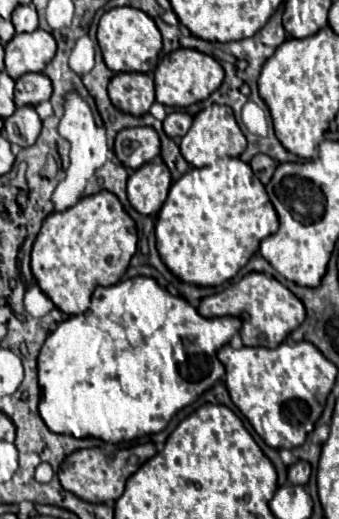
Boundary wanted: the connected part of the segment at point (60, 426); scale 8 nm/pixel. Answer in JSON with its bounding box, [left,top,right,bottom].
[40,276,240,444]

